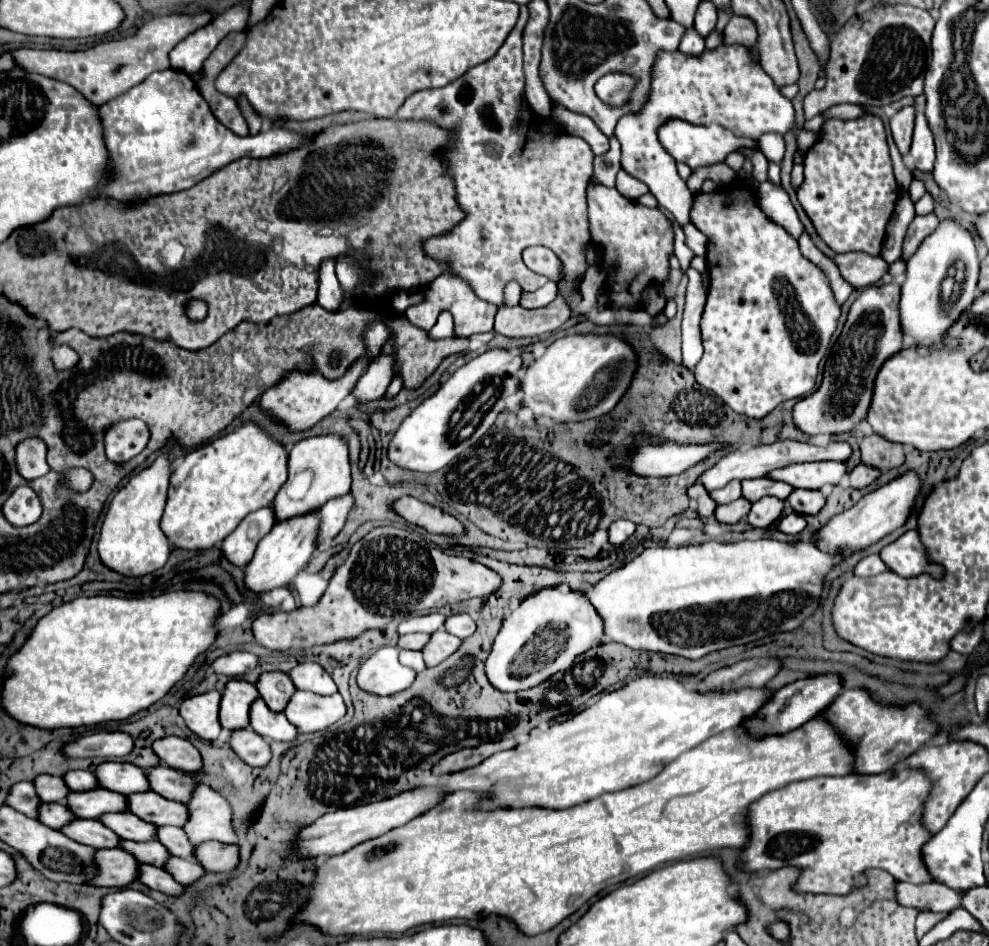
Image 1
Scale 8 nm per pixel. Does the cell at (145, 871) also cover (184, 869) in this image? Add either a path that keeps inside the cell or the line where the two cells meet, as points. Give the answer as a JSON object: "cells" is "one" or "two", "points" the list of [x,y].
{"cells":"two","points":[[164,867],[164,870],[168,872],[168,874],[174,880],[176,880],[178,884],[184,885]]}

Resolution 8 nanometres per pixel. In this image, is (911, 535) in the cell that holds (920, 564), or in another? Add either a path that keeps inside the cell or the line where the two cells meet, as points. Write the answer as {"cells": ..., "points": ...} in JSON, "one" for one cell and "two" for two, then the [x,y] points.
{"cells":"one","points":[[921,552]]}

